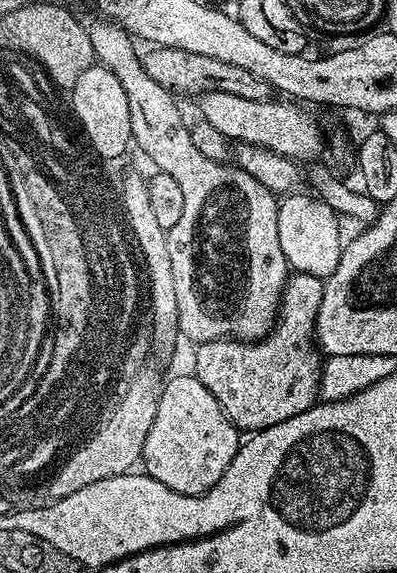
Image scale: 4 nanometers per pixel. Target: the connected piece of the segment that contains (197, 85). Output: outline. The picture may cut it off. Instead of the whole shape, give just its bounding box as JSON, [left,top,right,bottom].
[142,46,273,100]

